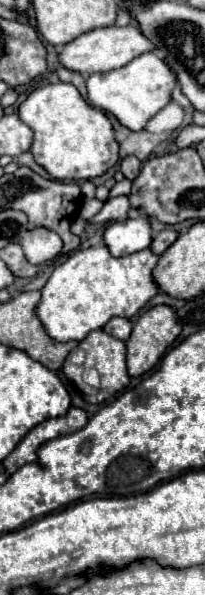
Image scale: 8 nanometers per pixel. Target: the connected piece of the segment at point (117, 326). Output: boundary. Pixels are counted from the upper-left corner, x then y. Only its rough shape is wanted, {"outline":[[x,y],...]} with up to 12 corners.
{"outline":[[114,317],[104,325],[112,337],[126,341],[132,323],[124,317]]}

